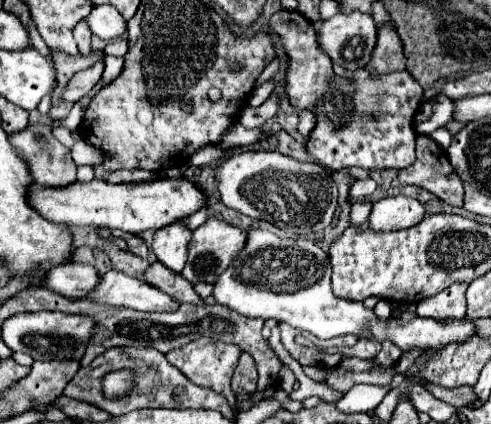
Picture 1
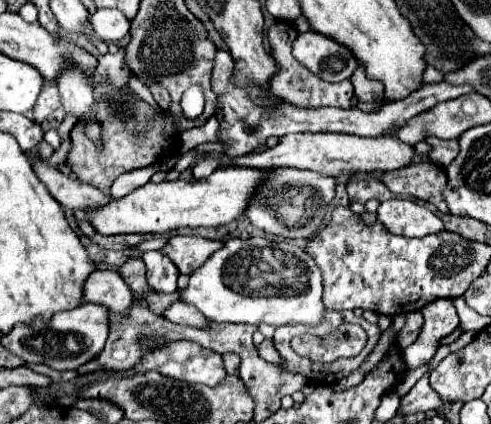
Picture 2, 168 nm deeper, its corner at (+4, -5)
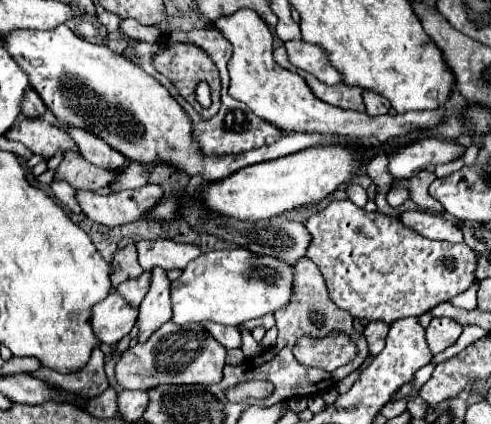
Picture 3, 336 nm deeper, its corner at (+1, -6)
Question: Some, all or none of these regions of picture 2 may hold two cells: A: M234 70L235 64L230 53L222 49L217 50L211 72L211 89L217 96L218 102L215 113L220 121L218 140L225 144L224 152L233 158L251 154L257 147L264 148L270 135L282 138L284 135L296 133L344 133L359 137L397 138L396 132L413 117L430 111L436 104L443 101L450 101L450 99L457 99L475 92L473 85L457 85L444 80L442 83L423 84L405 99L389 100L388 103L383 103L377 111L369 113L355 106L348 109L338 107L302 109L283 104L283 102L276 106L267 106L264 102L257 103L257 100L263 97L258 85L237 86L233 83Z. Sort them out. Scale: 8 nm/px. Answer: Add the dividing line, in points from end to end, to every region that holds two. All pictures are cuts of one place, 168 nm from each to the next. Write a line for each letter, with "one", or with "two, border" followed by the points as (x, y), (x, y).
A: one

